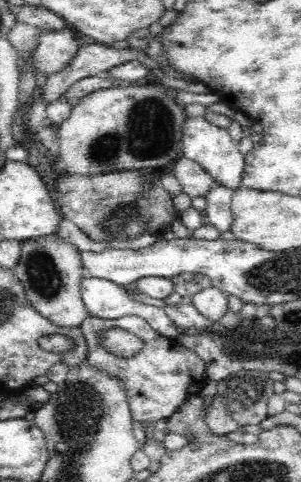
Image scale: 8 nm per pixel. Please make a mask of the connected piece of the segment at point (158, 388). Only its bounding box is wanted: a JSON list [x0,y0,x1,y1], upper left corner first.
[81,316,206,427]

